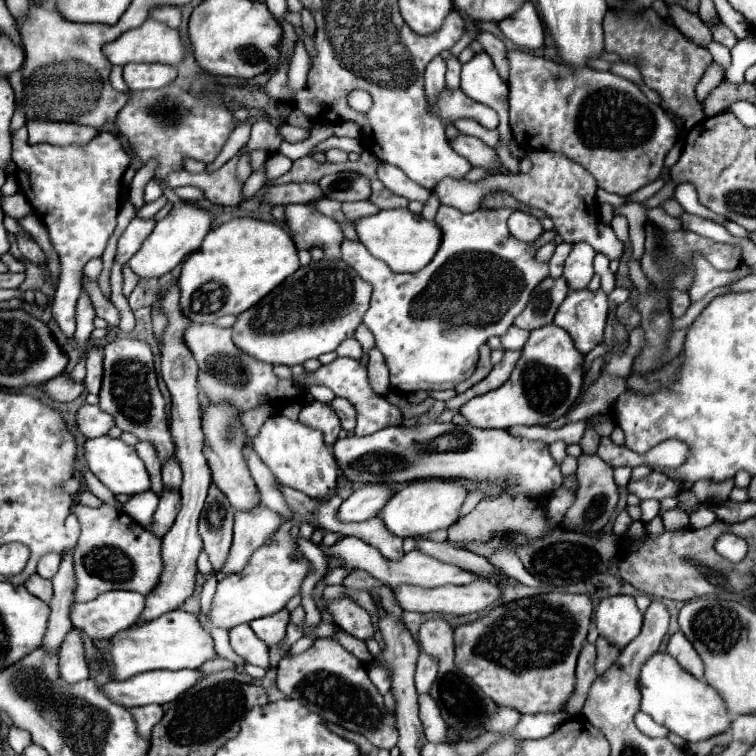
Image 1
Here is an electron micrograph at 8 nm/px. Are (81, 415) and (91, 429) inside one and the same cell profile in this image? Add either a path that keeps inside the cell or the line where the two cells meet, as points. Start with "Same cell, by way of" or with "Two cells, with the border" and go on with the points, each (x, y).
Same cell, by way of (84, 422)

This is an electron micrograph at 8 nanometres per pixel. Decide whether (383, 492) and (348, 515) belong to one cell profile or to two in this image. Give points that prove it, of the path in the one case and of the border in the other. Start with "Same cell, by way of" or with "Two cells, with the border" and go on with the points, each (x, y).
Same cell, by way of (373, 502)

